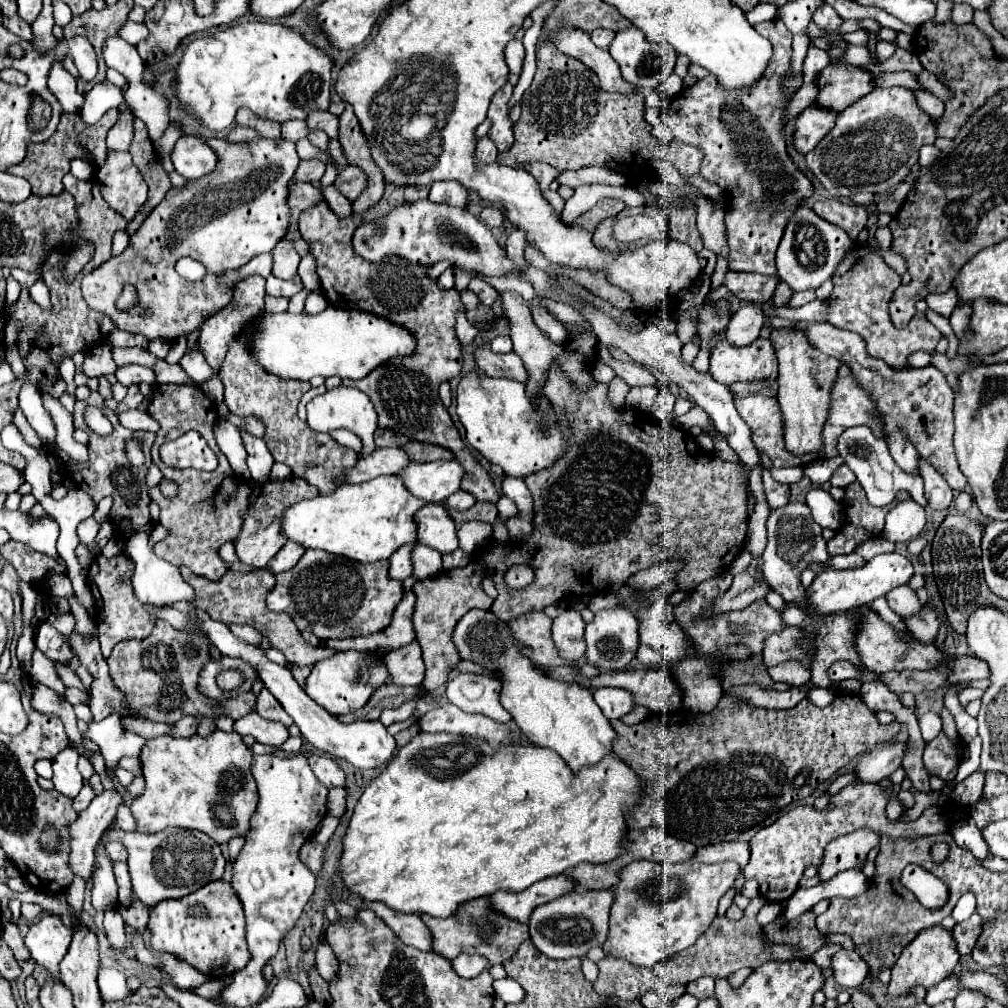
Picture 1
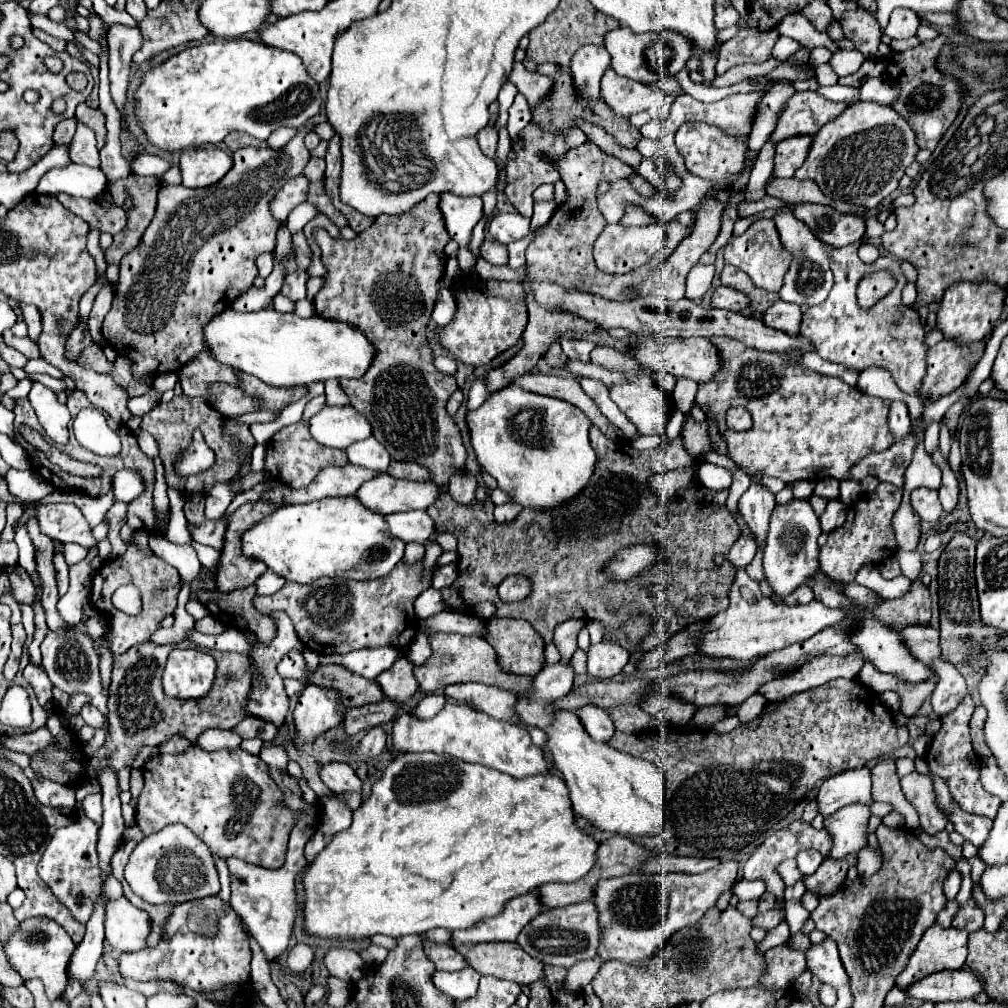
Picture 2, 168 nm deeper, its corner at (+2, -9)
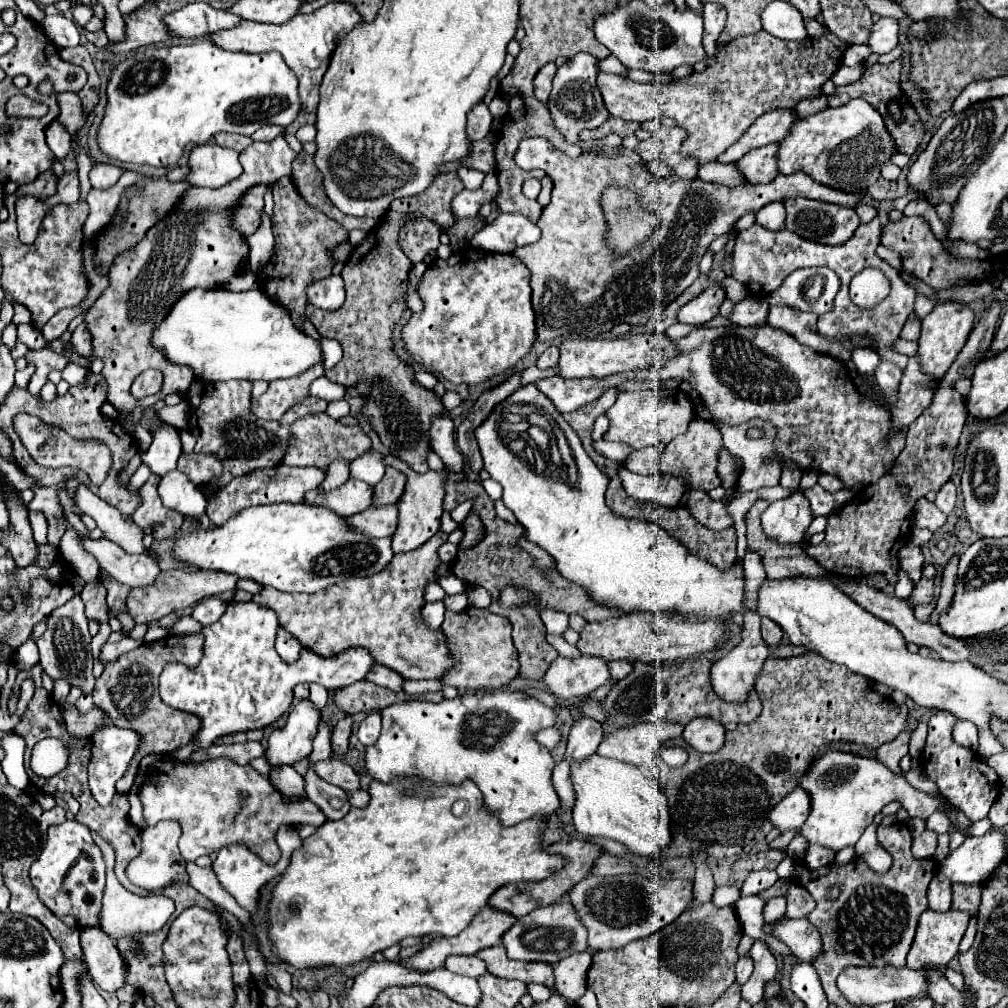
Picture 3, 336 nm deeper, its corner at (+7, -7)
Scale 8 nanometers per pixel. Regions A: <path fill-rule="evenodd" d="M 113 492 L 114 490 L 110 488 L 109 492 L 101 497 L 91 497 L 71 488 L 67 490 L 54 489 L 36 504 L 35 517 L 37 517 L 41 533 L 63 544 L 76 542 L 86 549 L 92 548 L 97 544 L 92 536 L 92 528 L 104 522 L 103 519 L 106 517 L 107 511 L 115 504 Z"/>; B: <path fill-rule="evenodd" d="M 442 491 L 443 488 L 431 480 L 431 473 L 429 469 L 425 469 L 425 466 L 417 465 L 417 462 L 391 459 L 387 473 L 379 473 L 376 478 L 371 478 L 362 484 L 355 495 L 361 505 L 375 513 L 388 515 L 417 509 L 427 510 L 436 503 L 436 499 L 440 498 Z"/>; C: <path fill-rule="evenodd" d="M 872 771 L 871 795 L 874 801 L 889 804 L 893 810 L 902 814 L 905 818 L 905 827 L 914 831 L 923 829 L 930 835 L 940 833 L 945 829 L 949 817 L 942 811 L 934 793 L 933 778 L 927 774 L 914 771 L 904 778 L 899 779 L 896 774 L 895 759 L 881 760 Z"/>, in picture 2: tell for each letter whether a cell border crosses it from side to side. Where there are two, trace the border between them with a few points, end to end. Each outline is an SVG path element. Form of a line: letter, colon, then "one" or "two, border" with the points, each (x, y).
A: two, border (38, 503), (72, 503), (81, 512), (91, 529)
B: two, border (386, 473), (409, 480), (430, 480)
C: two, border (900, 779), (900, 789), (905, 799), (918, 814), (920, 827)

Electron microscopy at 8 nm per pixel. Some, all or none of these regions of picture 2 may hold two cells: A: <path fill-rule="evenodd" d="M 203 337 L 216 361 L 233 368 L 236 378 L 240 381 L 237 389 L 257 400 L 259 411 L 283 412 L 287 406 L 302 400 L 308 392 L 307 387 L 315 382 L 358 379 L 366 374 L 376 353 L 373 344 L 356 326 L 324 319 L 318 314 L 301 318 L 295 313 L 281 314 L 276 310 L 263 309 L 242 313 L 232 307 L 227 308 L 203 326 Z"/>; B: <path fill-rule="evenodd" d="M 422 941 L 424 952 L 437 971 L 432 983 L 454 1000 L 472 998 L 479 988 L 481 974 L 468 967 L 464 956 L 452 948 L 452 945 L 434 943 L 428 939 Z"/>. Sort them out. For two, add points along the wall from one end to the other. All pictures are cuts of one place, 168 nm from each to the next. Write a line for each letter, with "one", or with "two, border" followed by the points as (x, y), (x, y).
A: two, border (233, 369), (240, 369), (275, 387), (306, 387)
B: two, border (467, 967), (456, 970), (437, 971)

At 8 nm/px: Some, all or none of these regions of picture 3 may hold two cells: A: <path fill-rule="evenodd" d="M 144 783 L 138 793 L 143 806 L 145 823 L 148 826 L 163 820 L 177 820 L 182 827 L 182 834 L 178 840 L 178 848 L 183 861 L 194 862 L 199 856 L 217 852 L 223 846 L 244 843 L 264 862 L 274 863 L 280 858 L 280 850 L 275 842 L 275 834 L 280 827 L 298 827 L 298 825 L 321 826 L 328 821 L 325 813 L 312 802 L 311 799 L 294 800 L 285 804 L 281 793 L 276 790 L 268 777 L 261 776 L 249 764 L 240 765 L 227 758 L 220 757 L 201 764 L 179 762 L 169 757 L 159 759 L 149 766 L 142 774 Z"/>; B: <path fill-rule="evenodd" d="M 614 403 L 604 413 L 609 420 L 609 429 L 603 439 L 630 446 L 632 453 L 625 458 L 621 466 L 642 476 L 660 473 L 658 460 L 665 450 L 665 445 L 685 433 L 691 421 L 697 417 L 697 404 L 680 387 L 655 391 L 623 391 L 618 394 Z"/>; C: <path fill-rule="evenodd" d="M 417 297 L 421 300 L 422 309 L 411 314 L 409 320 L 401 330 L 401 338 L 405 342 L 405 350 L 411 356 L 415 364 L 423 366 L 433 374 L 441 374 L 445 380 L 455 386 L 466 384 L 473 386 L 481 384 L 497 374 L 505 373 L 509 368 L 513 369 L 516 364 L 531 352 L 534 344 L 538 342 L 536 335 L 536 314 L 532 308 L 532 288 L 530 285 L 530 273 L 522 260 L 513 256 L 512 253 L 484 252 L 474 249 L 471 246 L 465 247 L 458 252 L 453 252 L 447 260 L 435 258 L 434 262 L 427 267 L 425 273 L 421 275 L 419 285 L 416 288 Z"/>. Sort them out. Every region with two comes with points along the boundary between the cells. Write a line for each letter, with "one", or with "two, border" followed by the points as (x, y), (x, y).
A: one
B: two, border (664, 445), (659, 442), (632, 451)
C: one

